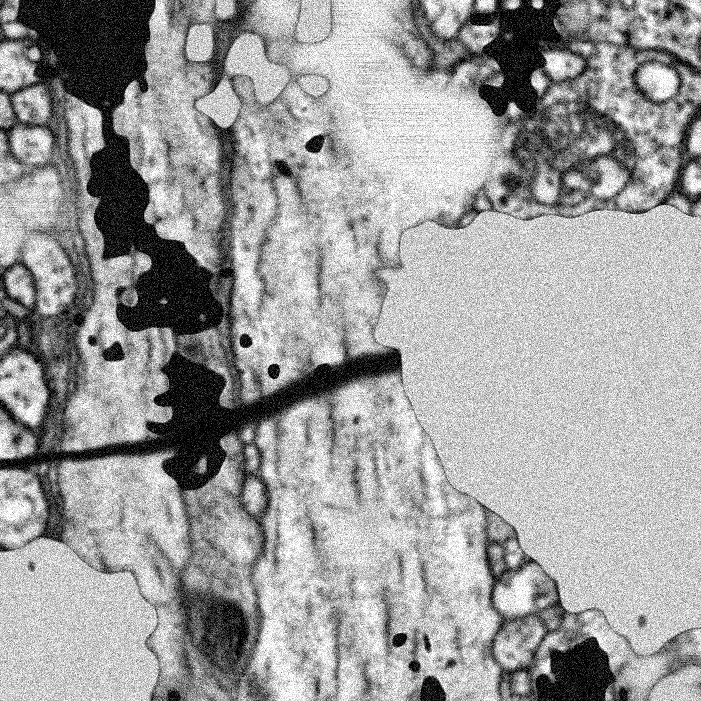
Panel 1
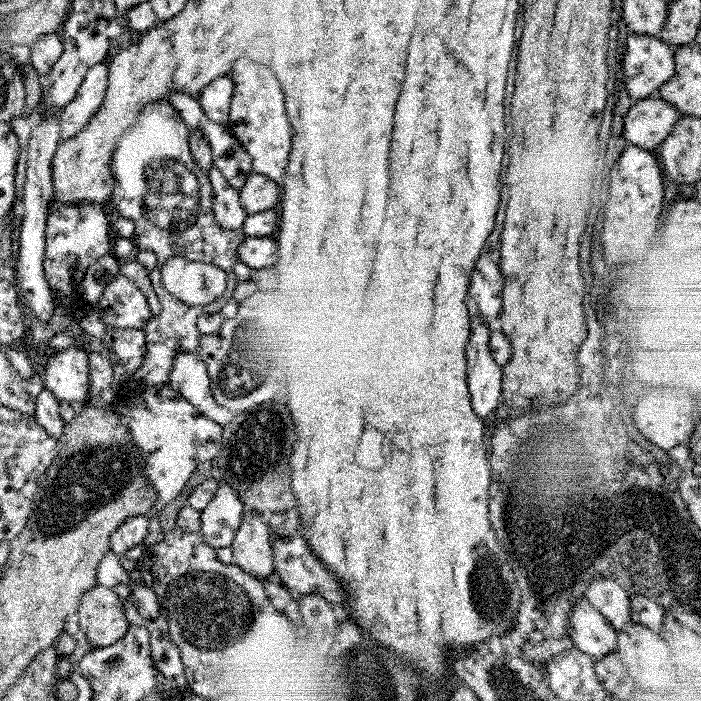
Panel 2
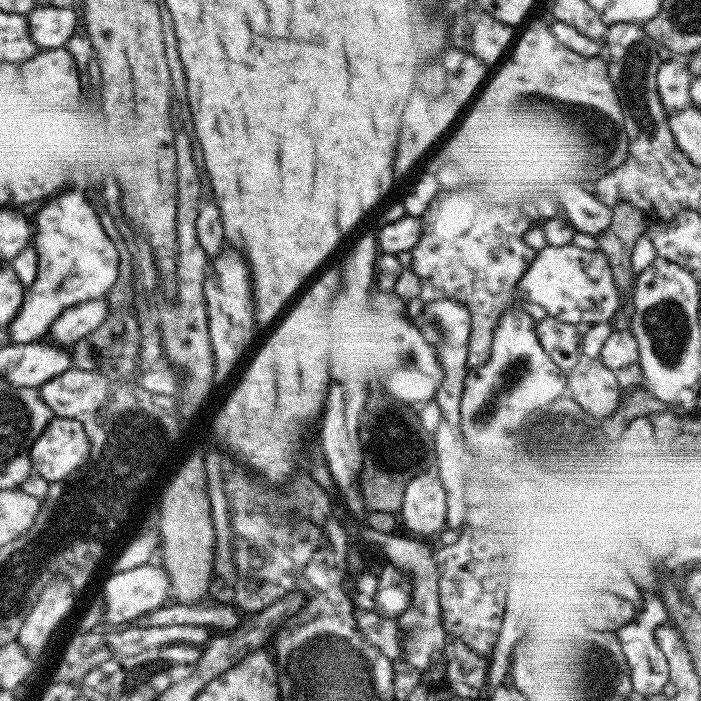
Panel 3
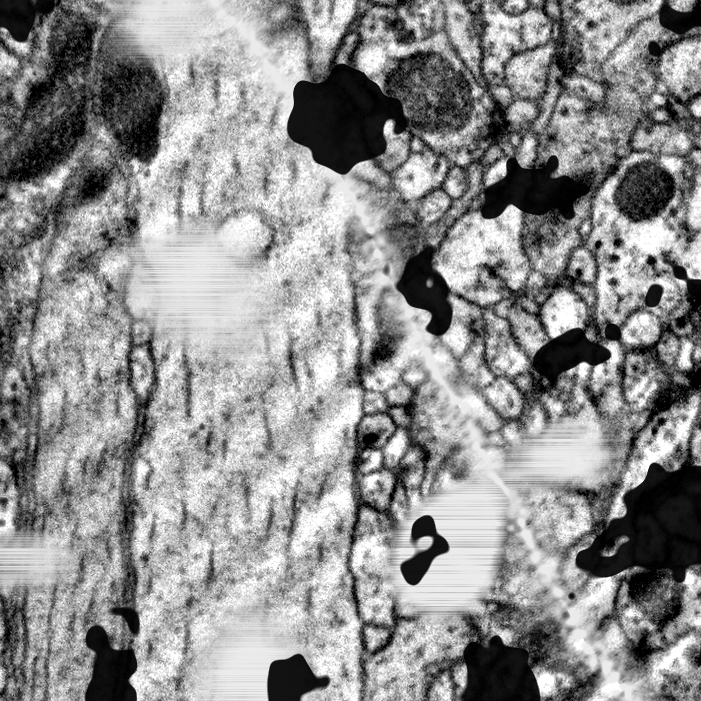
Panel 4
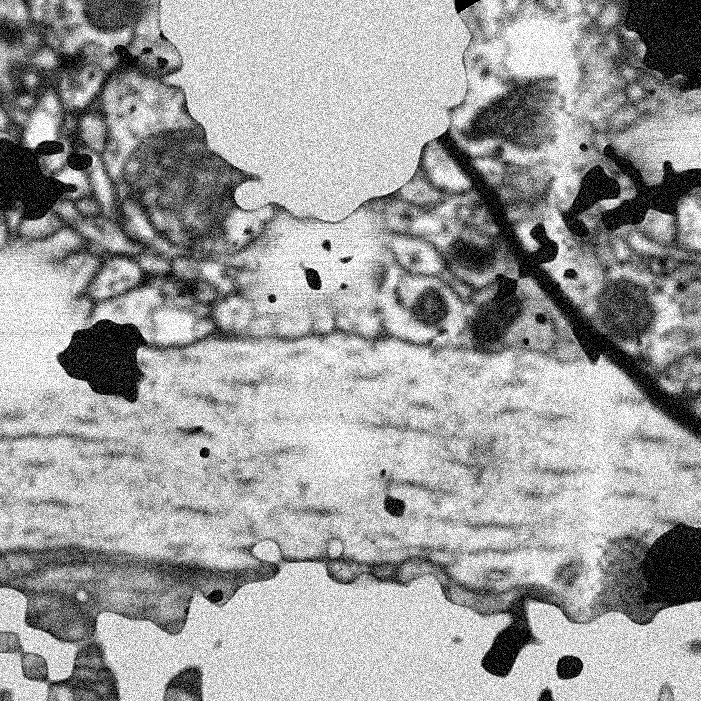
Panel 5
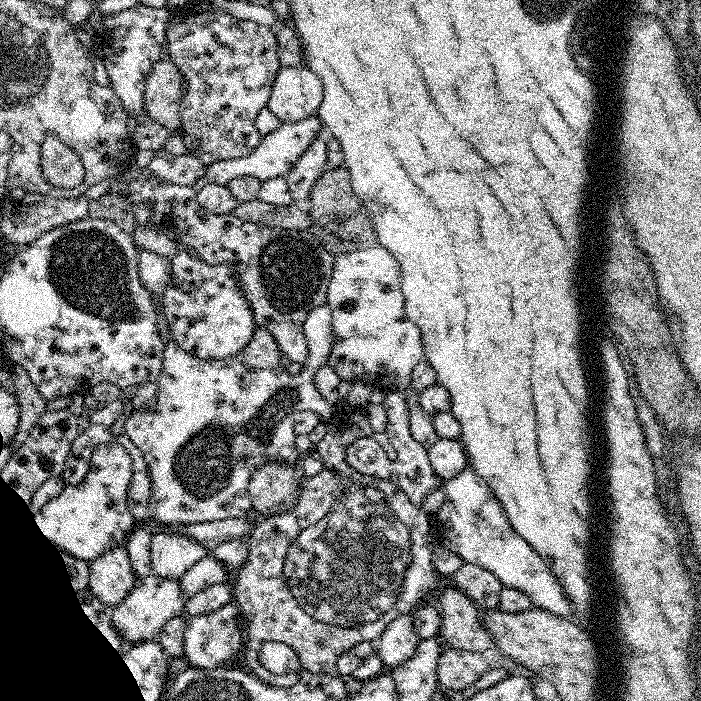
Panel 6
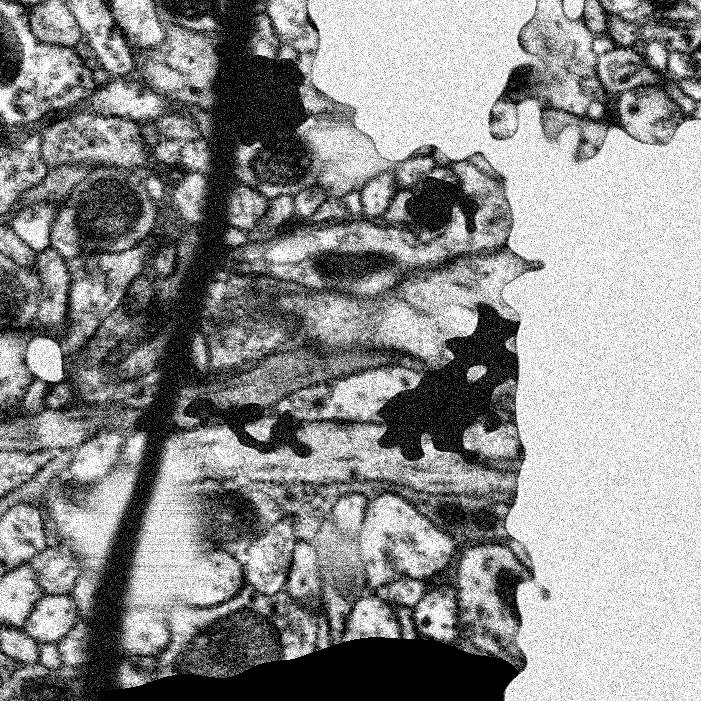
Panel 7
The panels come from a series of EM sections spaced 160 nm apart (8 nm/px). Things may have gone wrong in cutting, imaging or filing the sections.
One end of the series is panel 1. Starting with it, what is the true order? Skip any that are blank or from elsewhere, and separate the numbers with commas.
1, 6, 5, 4, 2, 3, 7

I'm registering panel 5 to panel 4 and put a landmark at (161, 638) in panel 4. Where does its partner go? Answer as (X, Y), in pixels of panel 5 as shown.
(66, 532)

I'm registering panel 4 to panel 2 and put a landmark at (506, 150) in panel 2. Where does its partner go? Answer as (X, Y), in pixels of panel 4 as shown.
(125, 537)

